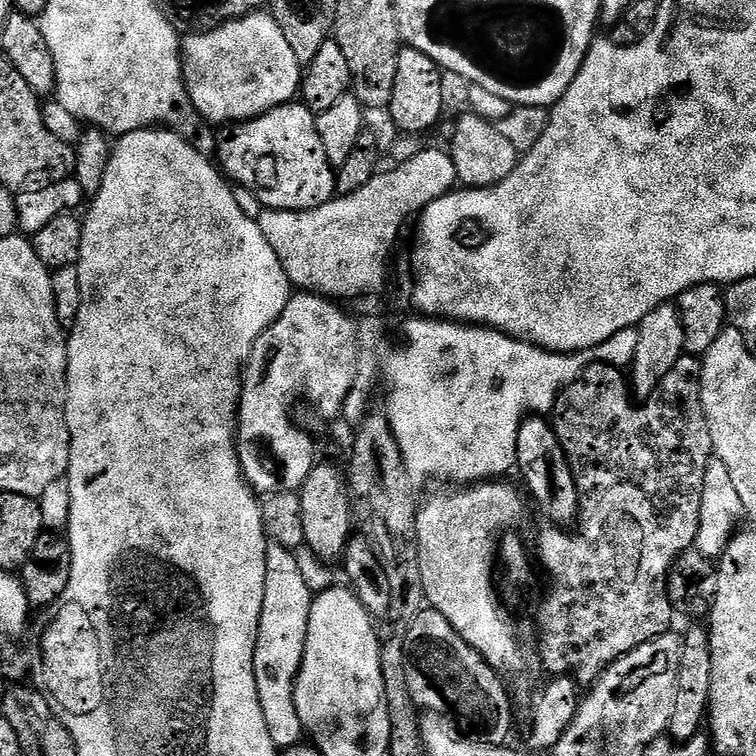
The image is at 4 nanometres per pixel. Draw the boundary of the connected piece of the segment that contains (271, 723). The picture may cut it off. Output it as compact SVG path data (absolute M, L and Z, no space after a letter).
M269 541L266 552L266 590L262 618L259 620L258 642L255 644L255 684L271 740L286 749L299 743L304 732L293 704L293 686L306 646L308 615L314 595L304 581L297 556L291 549Z

